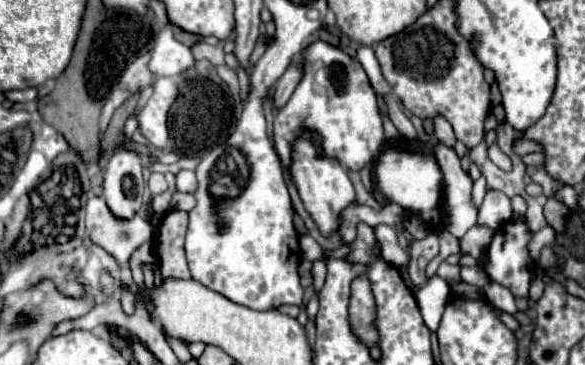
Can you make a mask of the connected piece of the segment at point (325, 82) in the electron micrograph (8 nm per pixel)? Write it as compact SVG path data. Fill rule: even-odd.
M316 39L302 49L302 79L294 89L288 107L278 111L274 117L272 139L282 169L292 167L294 141L304 131L318 135L320 153L324 157L336 159L350 171L362 171L380 151L384 141L384 125L378 99L364 67L340 47L322 39ZM348 85L352 85L352 91Z

